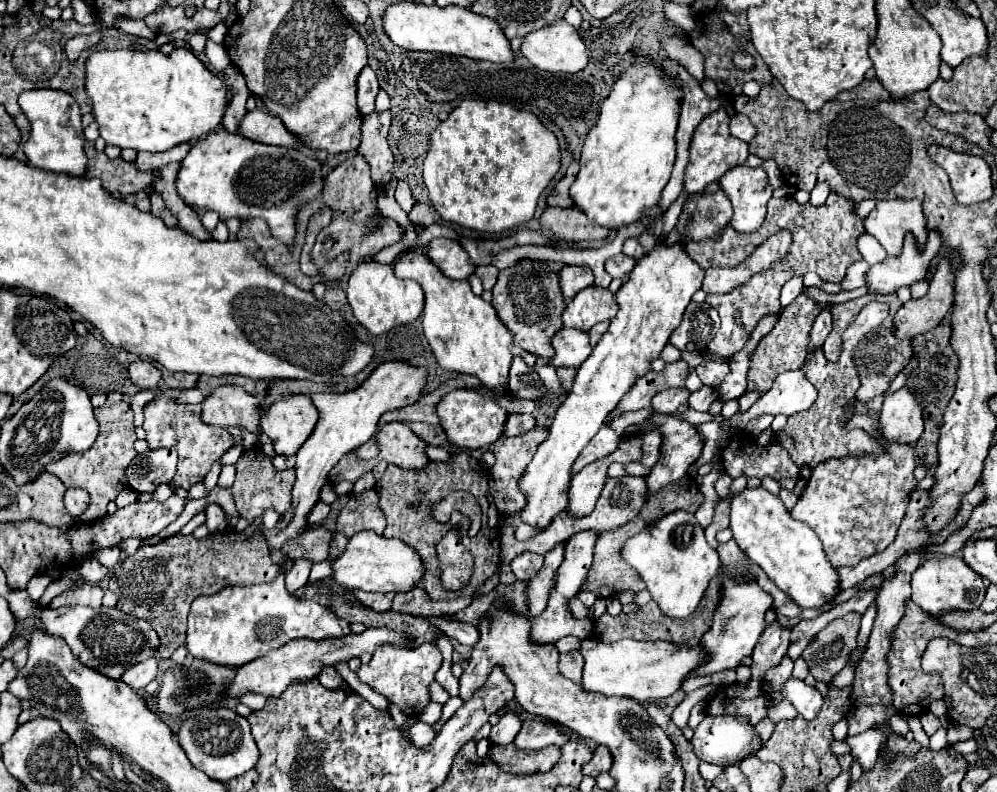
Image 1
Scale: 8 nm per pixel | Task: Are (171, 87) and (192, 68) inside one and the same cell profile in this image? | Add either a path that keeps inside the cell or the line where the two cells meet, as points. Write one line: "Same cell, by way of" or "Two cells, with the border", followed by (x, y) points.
Same cell, by way of (185, 82)

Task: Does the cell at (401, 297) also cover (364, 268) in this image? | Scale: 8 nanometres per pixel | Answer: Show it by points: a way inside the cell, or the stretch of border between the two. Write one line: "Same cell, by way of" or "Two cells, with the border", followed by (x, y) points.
Same cell, by way of (383, 289)

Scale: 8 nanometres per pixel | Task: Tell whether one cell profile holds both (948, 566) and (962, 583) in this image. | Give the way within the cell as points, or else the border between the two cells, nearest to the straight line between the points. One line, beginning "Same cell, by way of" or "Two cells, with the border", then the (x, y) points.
Same cell, by way of (951, 576)

